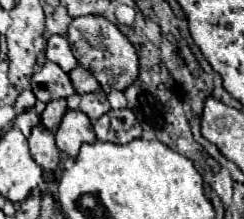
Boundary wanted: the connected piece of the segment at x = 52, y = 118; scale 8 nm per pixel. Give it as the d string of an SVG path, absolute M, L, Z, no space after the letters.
M63 98L61 100L51 100L47 104L47 108L43 110L43 114L41 114L41 124L49 132L55 132L61 124L61 118L63 118L65 112L67 112L67 100L63 100Z

